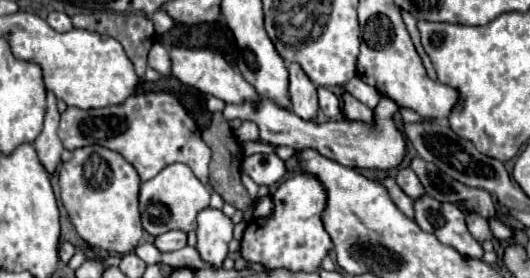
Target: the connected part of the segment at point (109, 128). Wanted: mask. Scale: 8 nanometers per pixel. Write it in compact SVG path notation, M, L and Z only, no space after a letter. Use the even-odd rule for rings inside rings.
M138 92L124 106L108 106L104 110L68 108L62 114L58 136L66 150L100 144L120 152L138 170L142 182L154 178L168 164L182 162L192 168L202 184L208 184L212 150L202 140L196 122L186 114L174 92Z

